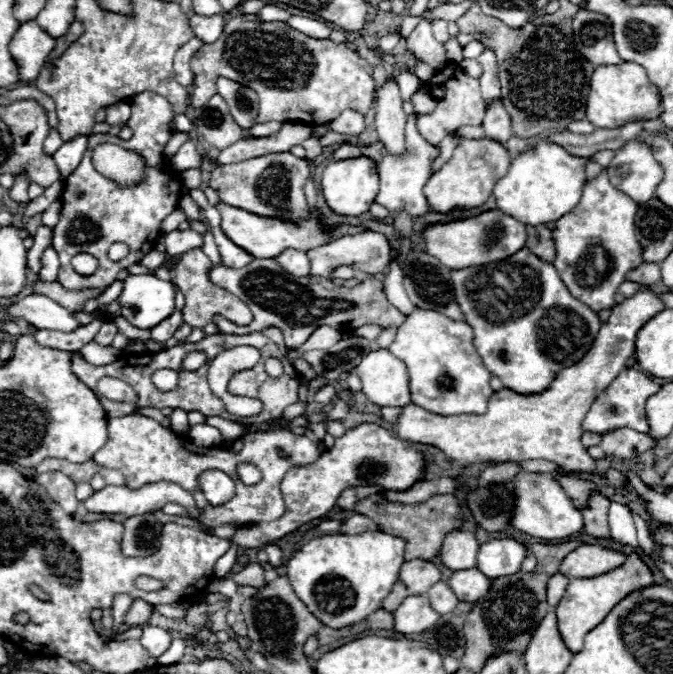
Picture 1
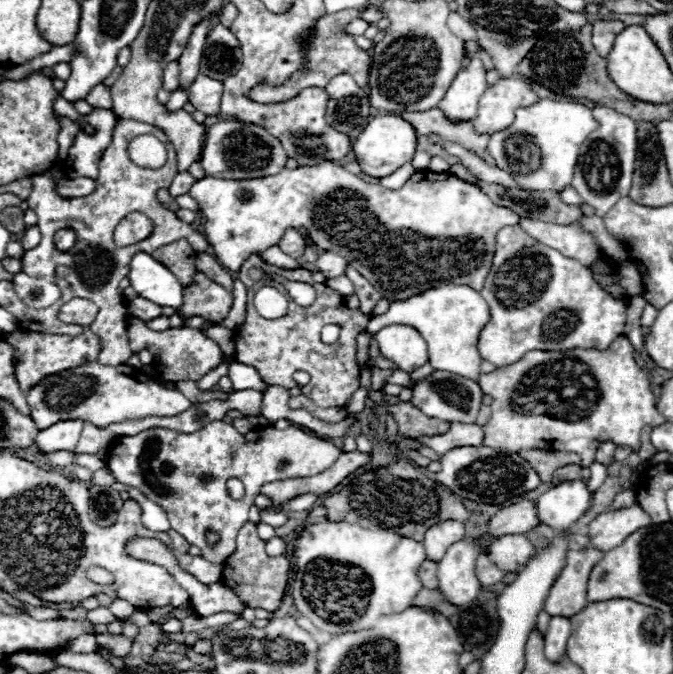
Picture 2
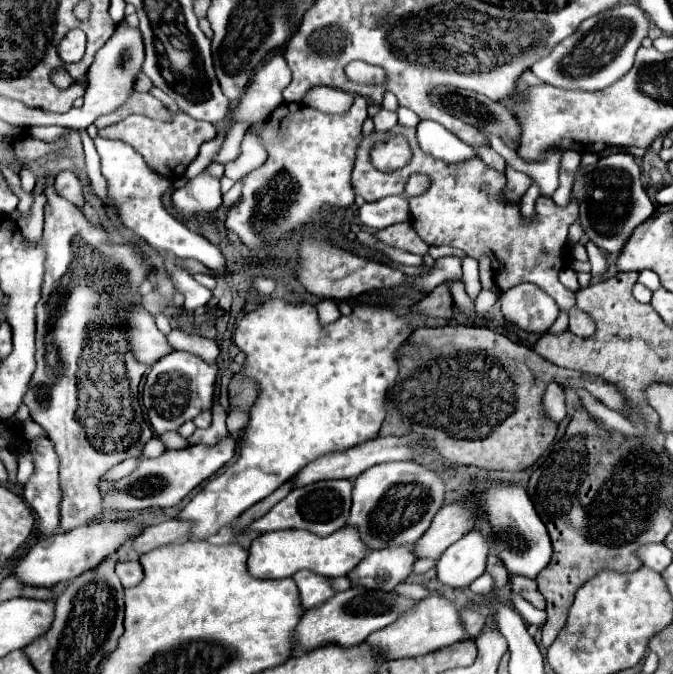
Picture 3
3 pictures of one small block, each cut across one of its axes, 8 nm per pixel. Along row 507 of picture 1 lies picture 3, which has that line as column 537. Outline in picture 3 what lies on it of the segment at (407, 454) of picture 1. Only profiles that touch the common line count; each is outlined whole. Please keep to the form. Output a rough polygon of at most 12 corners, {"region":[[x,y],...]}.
{"region":[[536,284],[502,292],[506,324],[530,334],[548,332],[560,314]]}

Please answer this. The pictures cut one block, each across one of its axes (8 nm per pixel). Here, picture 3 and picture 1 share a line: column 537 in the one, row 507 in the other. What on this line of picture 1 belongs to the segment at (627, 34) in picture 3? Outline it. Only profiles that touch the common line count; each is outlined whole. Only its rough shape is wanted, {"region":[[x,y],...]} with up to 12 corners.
{"region":[[58,472],[34,480],[66,514],[76,512],[76,484]]}

